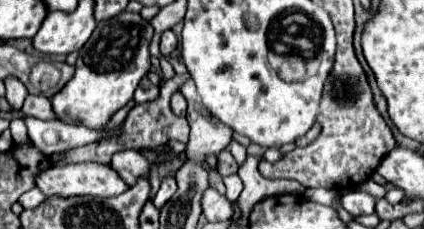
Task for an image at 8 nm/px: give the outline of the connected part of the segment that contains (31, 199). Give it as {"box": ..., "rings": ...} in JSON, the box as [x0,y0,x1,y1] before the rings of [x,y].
{"box":[18,189,46,209],"rings":[[[30,189],[30,191],[26,191],[20,199],[18,199],[18,203],[24,207],[24,209],[34,209],[34,207],[38,207],[42,201],[44,201],[46,197],[44,197],[44,193],[40,191],[40,189]]]}

